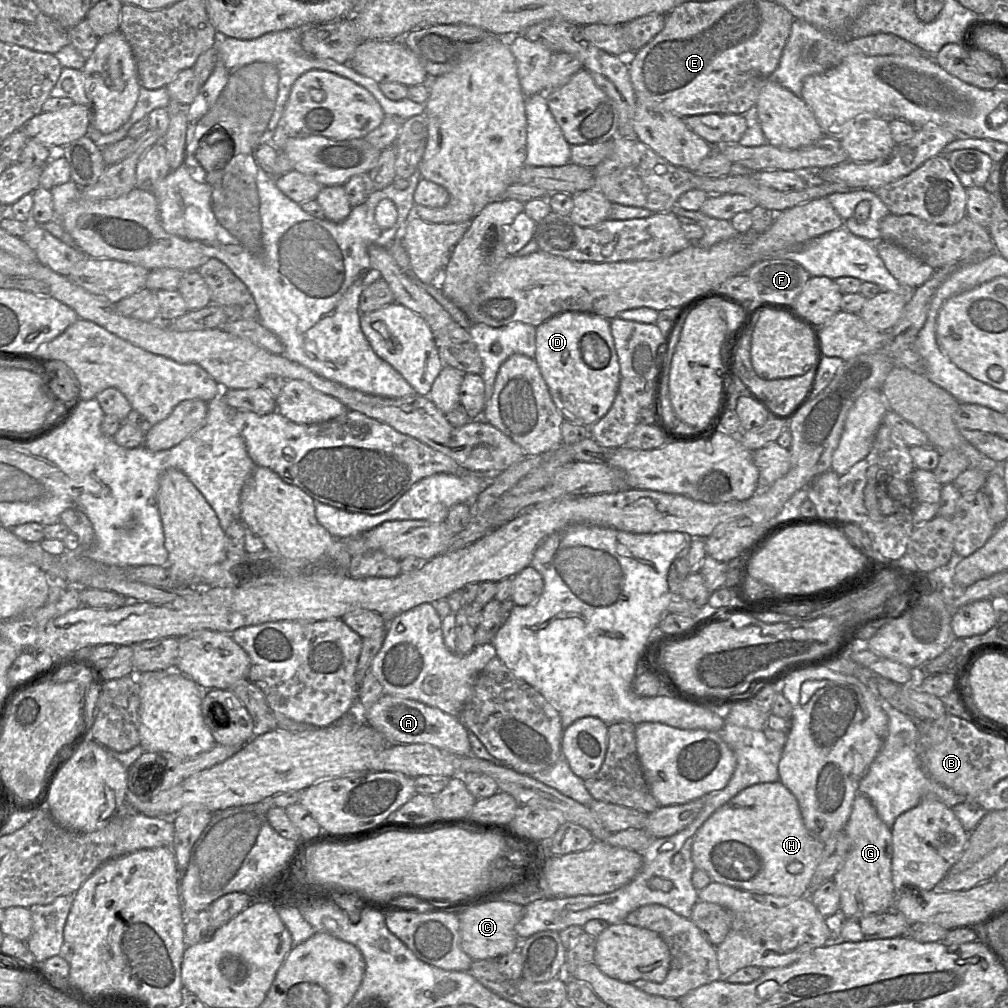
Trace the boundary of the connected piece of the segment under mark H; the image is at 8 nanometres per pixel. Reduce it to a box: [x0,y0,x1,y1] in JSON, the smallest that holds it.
[692,780,825,897]

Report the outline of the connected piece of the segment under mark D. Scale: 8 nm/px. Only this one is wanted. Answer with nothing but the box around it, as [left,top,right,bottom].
[535,312,620,426]

